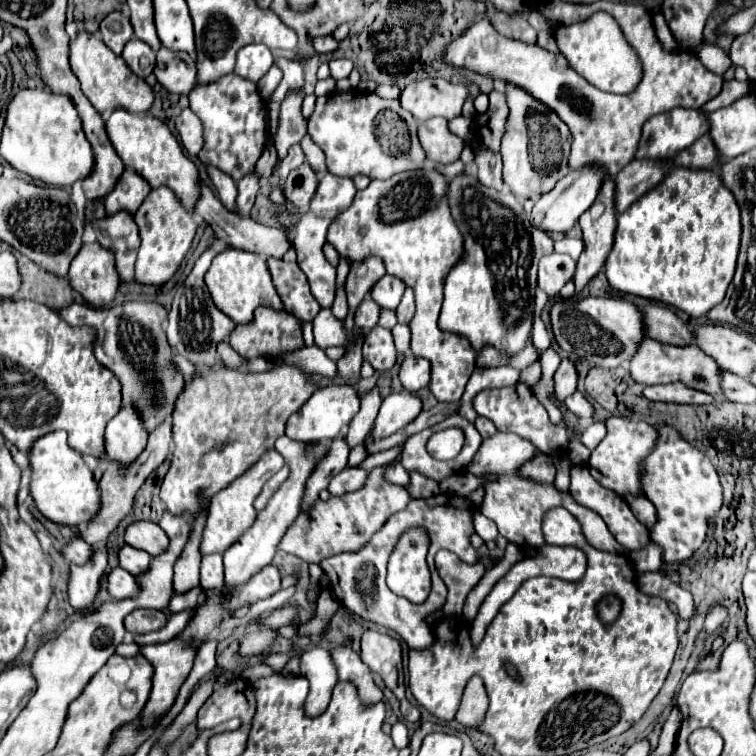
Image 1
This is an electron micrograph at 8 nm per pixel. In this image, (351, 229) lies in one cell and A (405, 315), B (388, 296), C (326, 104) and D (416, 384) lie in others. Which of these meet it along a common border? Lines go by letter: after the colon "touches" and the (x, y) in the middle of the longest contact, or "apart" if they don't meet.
A: touches (414, 303)
B: touches (398, 277)
C: touches (399, 172)
D: touches (428, 361)

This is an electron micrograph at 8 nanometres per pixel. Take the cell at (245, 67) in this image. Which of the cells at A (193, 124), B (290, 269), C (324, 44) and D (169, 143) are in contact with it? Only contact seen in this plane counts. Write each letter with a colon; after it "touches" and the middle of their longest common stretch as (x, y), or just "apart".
A: apart
B: apart
C: apart
D: apart

